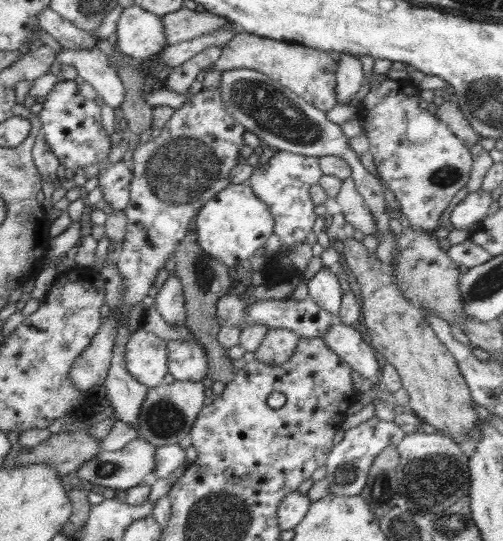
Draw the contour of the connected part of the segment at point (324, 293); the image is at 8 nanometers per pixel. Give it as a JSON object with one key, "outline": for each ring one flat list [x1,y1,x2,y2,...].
{"outline":[[323,267,309,280,307,287,308,297,317,303,321,309,337,317,343,290,341,290,335,273,331,272,329,268]]}

